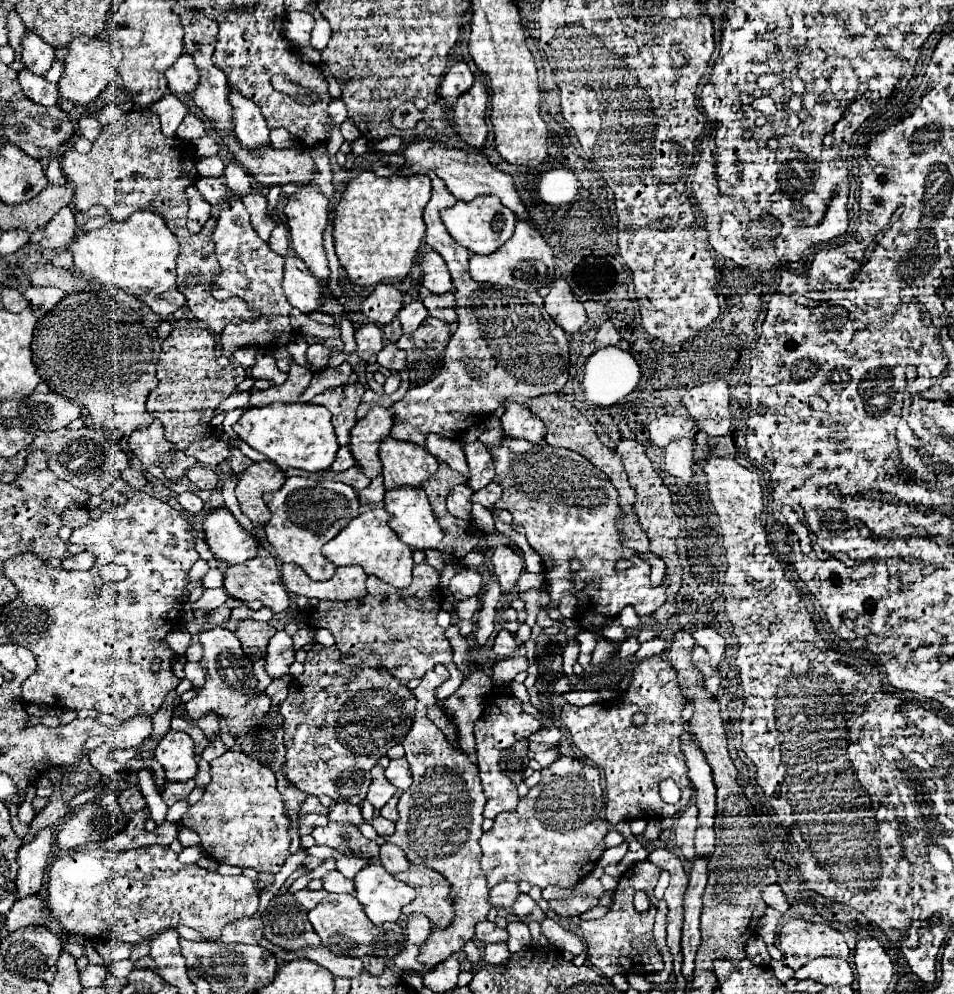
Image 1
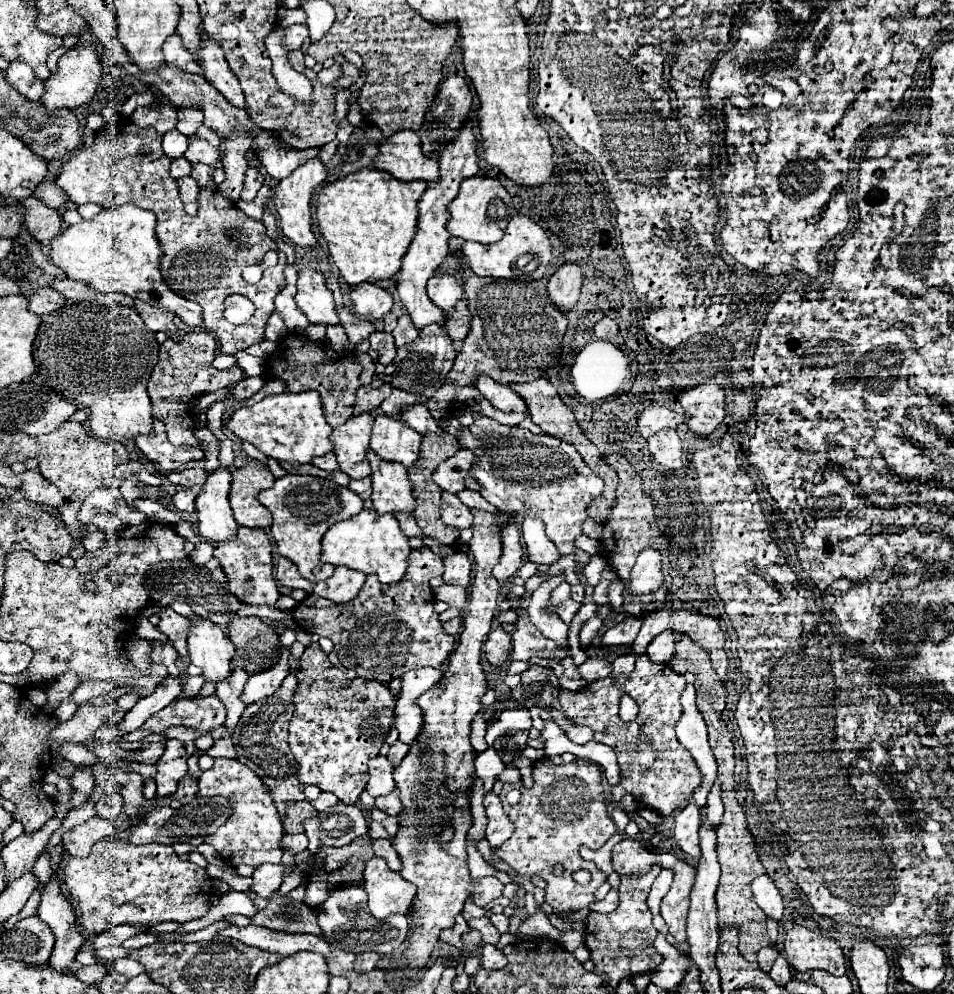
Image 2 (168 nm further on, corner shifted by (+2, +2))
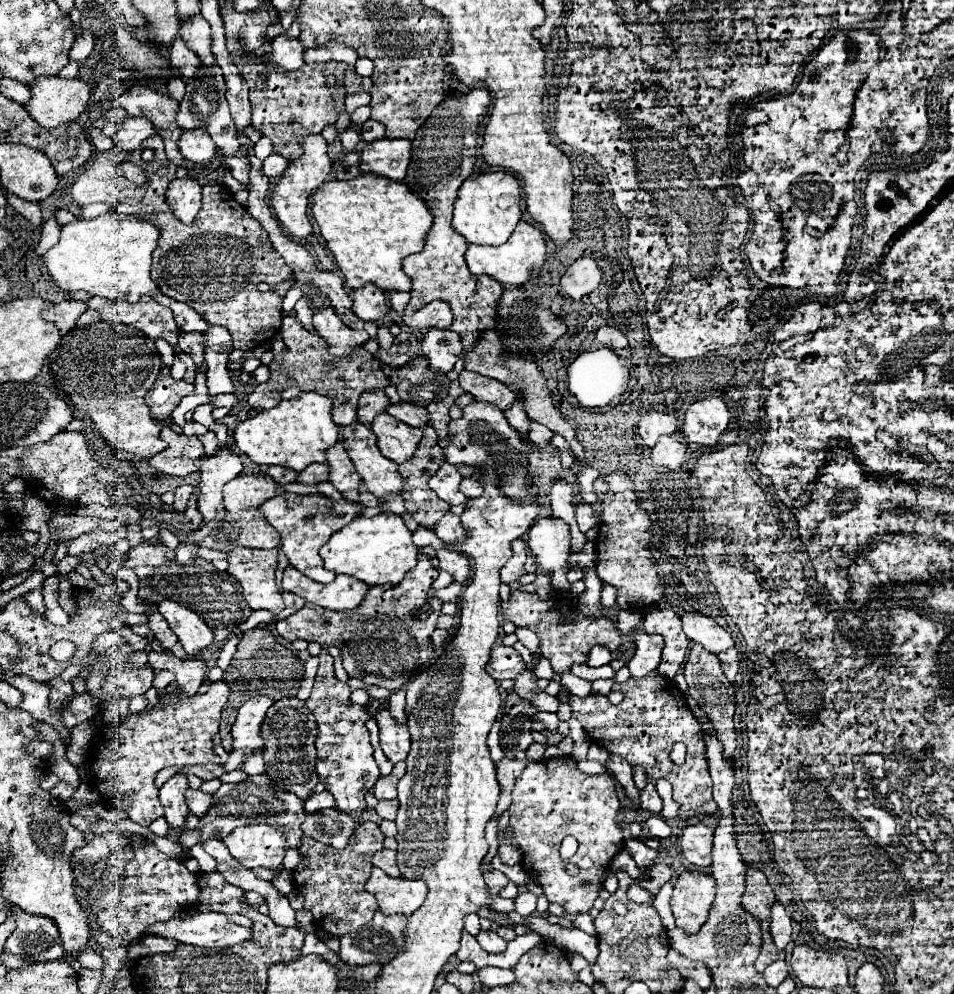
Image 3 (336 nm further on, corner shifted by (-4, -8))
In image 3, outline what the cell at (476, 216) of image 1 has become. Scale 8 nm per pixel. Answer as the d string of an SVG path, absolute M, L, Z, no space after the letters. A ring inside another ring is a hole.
M498 170L498 172L480 172L476 176L470 176L458 188L452 226L468 242L500 246L510 238L510 234L514 232L516 224L522 218L520 198L522 198L522 186L512 172Z

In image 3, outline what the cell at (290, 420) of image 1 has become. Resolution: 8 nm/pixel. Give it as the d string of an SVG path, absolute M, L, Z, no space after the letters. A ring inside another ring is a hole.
M300 392L292 400L282 400L270 410L244 420L234 432L236 446L256 464L280 464L302 472L312 462L324 462L326 450L338 442L338 426L332 420L332 402L316 392Z

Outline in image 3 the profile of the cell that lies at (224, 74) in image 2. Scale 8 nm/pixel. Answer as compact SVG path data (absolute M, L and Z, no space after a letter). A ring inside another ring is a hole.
M200 14L194 16L194 20L186 20L186 24L182 24L182 20L180 20L180 36L188 44L188 48L192 48L200 56L200 60L204 64L214 62L214 54L210 50L210 46L212 46L210 24L206 24L206 20L202 20Z

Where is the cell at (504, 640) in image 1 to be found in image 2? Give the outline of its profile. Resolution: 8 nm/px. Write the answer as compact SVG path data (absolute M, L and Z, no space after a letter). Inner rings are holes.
M498 626L486 640L484 646L484 656L490 664L494 666L502 666L508 658L510 658L510 650L512 650L512 638L508 632L504 632L502 626Z

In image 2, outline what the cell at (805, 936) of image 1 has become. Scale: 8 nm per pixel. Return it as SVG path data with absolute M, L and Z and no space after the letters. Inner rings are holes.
M794 926L786 932L784 952L794 970L820 968L834 976L842 976L846 972L846 960L840 944L804 926Z

